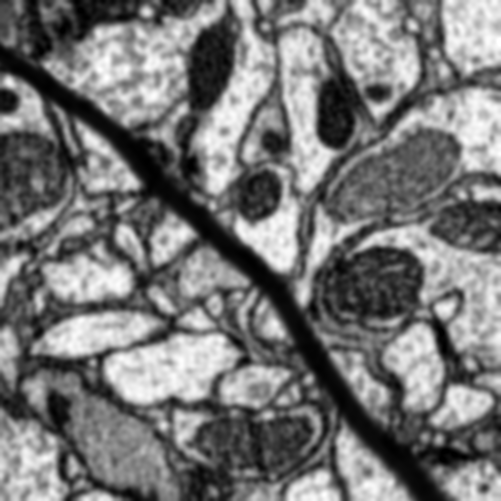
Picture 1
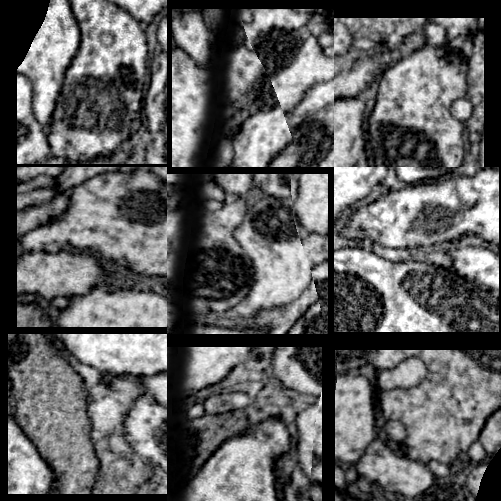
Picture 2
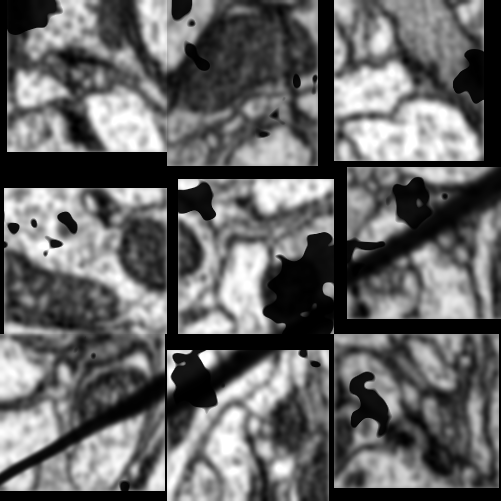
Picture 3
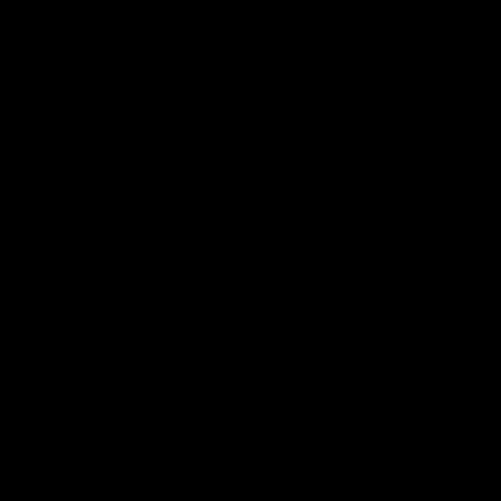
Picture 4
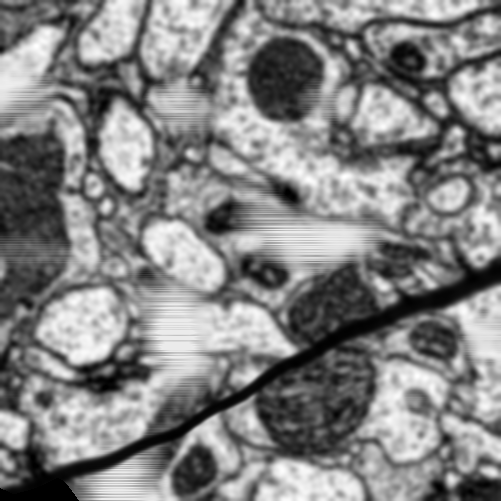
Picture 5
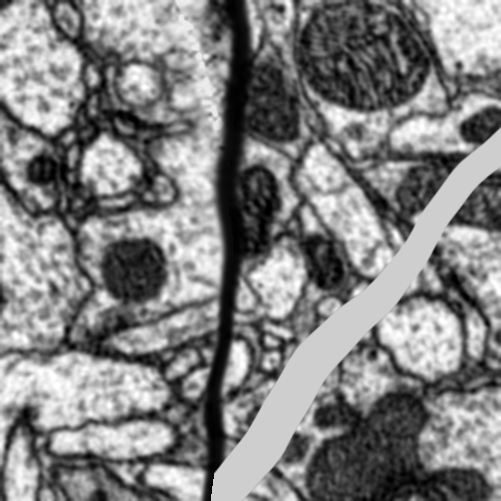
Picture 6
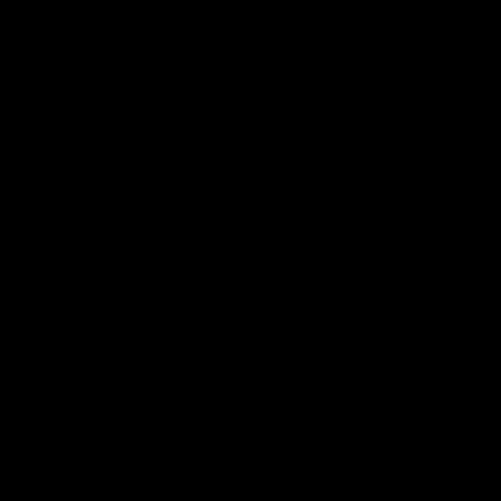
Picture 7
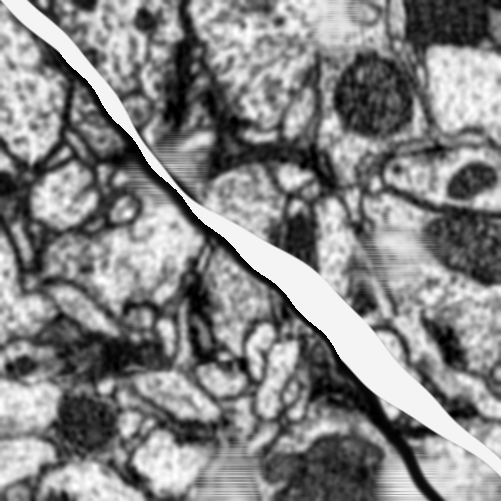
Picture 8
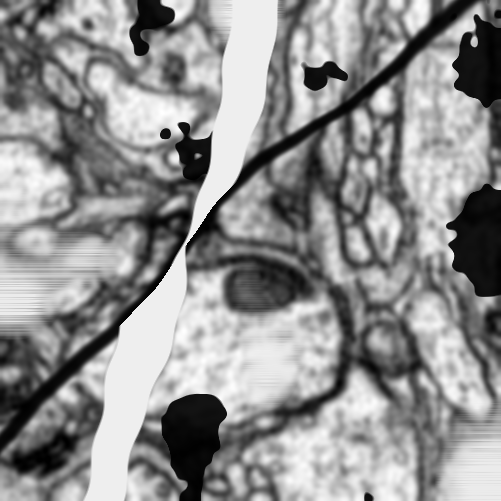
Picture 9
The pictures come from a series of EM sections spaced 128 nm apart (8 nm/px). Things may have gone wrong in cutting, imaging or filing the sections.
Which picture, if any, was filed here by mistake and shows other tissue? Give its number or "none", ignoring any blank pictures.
9

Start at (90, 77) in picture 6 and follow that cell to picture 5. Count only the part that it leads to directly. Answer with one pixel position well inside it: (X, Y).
(497, 152)

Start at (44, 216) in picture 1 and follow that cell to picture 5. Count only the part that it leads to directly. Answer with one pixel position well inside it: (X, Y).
(428, 52)

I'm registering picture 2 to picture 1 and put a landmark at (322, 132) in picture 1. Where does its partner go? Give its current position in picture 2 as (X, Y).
(342, 166)

